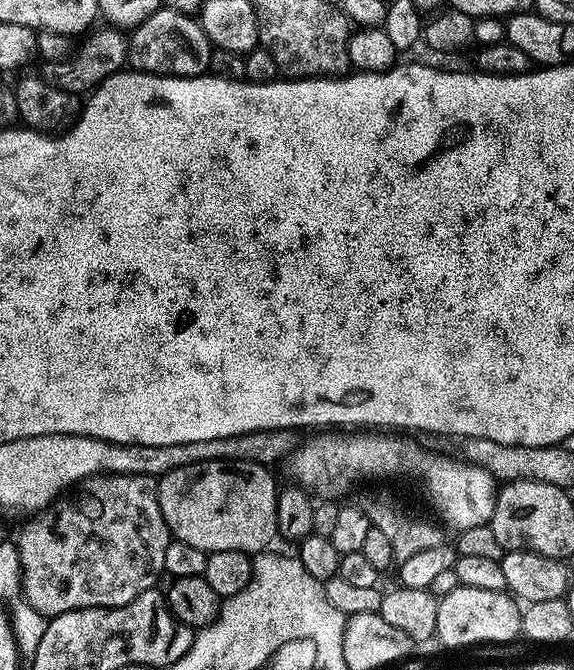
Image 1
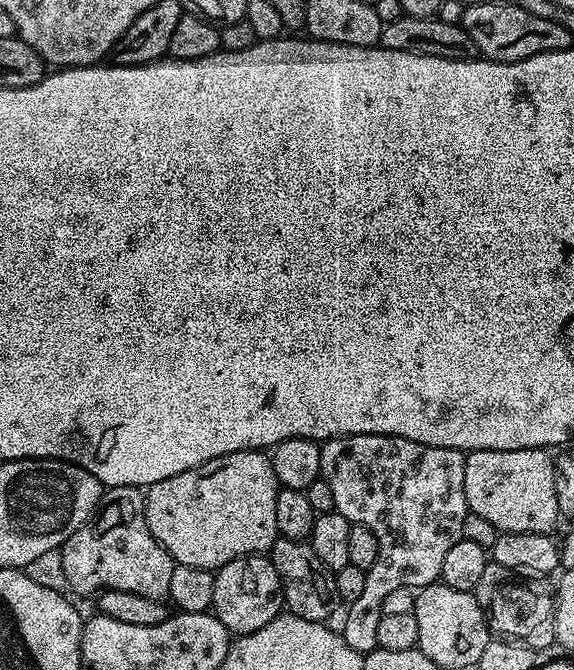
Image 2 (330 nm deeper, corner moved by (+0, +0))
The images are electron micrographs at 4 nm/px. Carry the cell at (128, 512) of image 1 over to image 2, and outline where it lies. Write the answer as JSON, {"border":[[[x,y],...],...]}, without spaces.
{"border":[[[131,486],[109,488],[101,495],[95,512],[89,516],[87,522],[66,542],[60,545],[58,551],[62,554],[62,570],[66,570],[66,582],[69,589],[80,596],[95,597],[109,588],[110,590],[130,590],[130,594],[142,594],[146,598],[155,600],[167,597],[170,590],[170,574],[174,561],[164,547],[150,534],[150,526],[146,526],[144,513],[144,492]]]}

